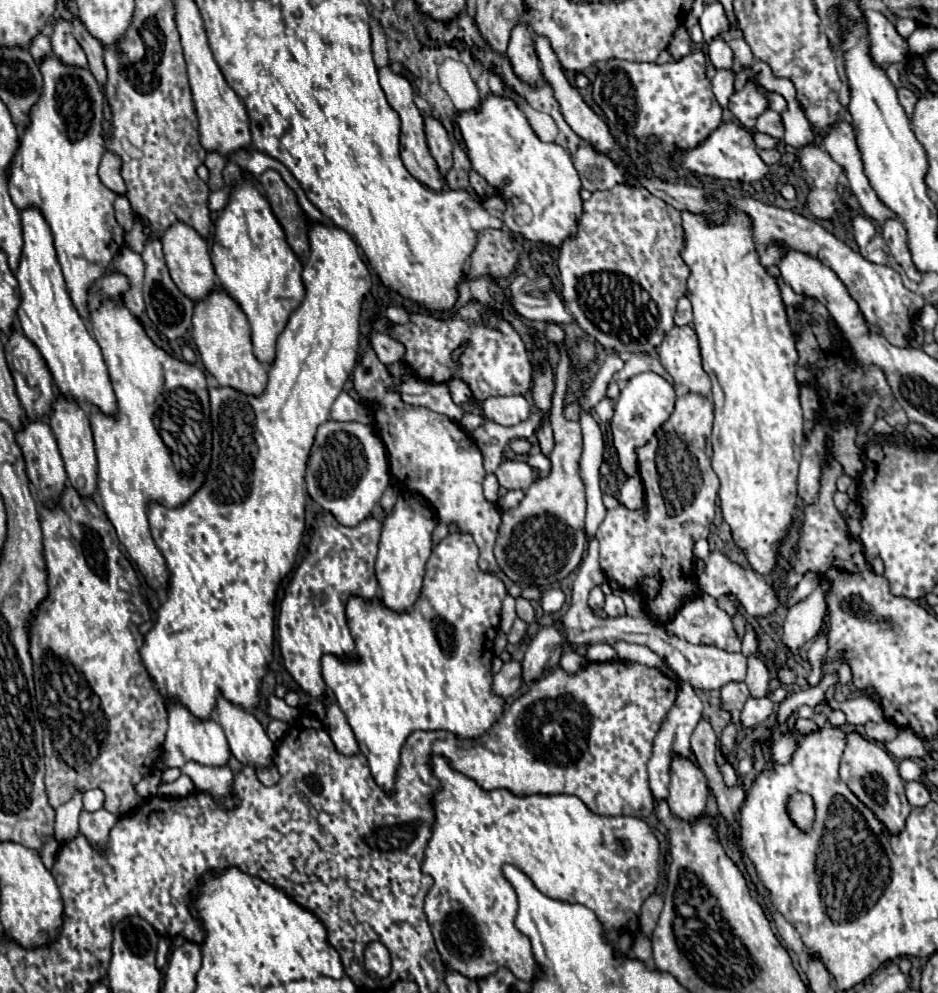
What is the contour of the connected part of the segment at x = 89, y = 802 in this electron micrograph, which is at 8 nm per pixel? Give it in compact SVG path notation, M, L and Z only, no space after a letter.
M97 788L83 794L83 808L85 808L87 812L95 812L95 810L99 808L99 794L101 794L101 792L99 792Z

